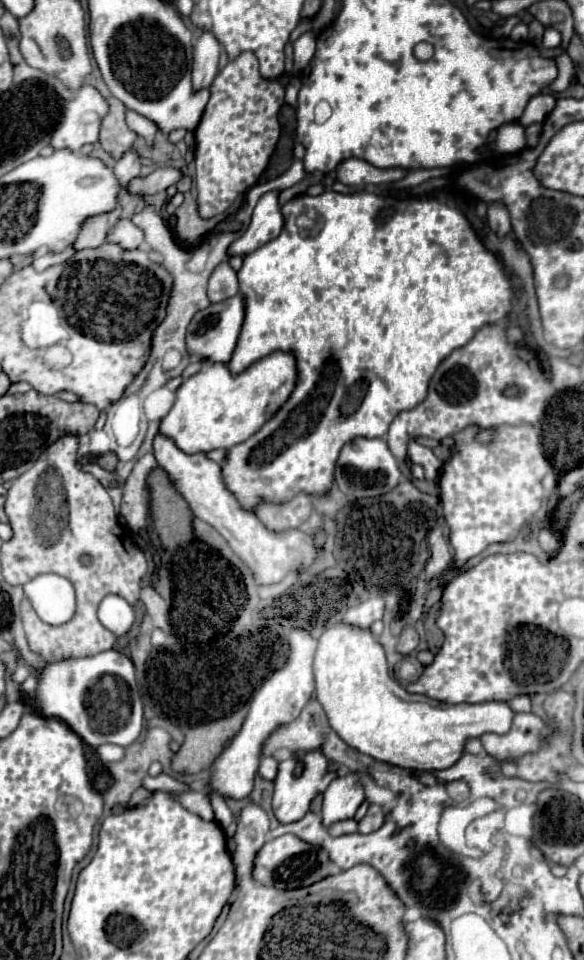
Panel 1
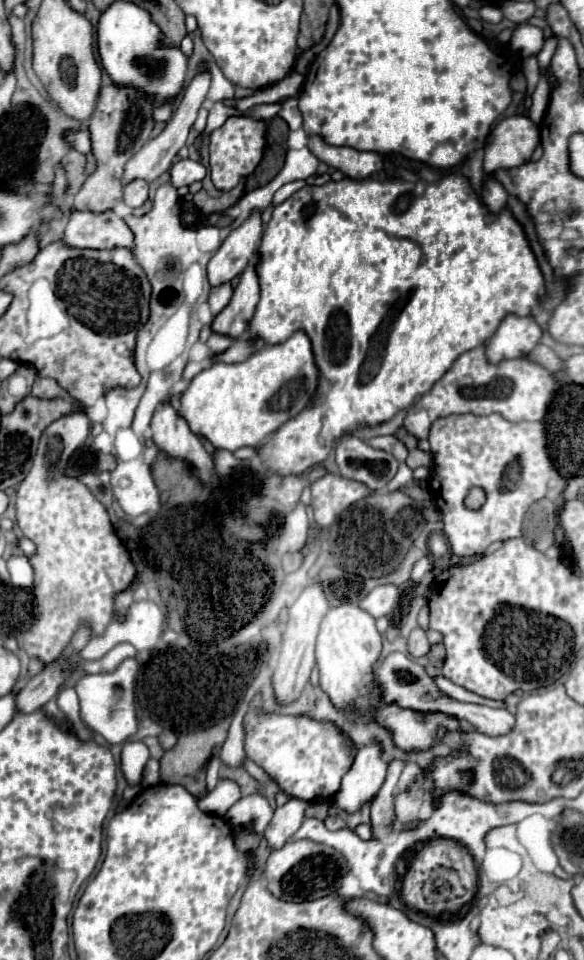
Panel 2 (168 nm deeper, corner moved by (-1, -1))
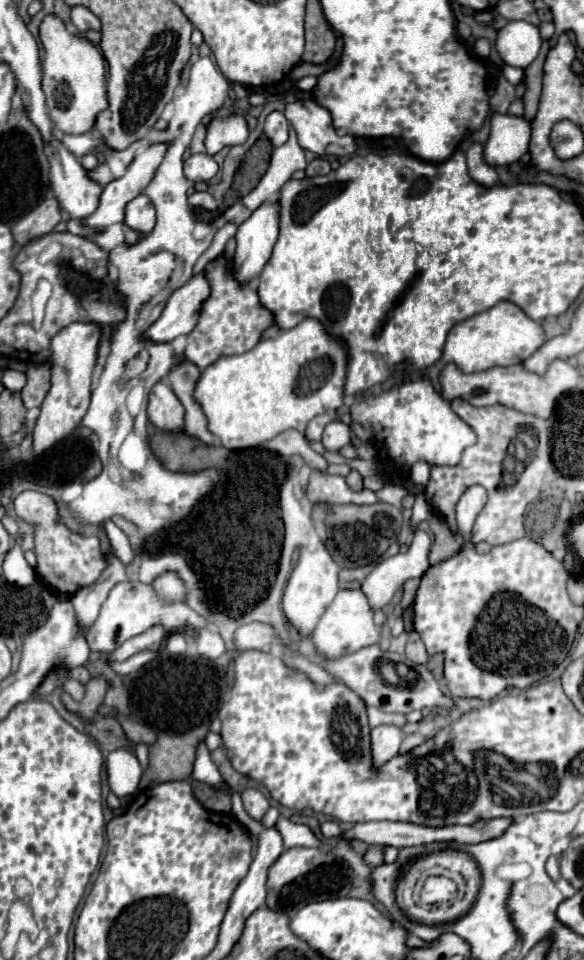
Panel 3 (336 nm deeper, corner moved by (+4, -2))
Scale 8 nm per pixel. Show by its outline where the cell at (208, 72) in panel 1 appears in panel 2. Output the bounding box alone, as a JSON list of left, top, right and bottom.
[125,69,211,183]

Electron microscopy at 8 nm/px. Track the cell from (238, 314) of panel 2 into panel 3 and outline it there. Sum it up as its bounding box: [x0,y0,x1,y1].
[234,202,280,282]

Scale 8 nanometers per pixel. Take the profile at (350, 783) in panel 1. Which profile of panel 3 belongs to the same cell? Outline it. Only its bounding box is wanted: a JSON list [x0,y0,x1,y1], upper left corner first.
[372,724,404,764]

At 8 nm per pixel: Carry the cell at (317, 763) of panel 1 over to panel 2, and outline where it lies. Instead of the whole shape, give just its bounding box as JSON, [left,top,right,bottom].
[265,797,307,849]

